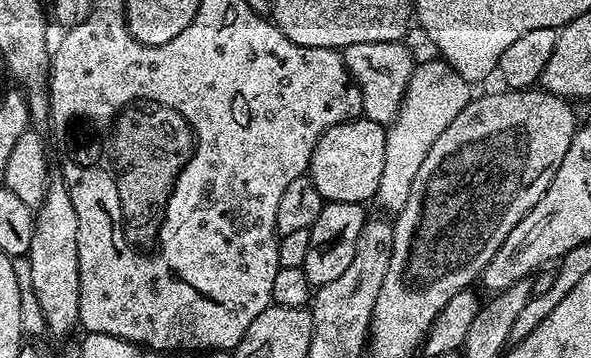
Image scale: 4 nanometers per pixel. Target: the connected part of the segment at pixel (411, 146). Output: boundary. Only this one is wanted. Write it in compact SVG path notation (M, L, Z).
M438 57L426 64L416 64L413 68L411 81L405 90L405 100L401 102L399 113L393 118L393 122L388 126L385 133L385 148L383 149L383 177L379 177L379 189L375 196L375 203L378 203L385 211L396 213L407 205L407 197L411 197L411 185L415 185L415 173L419 173L419 168L423 165L427 153L431 153L431 145L463 113L463 109L475 98L474 84L468 83L459 73L453 71L453 66Z

